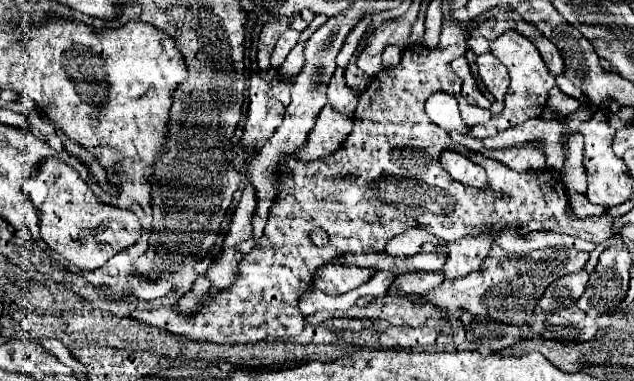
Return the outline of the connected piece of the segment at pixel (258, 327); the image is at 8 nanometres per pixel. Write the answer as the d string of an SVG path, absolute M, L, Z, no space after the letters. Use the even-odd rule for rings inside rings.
M448 22L442 26L438 48L408 46L398 68L382 70L368 90L362 92L354 114L354 132L346 138L342 152L310 164L292 158L280 168L276 180L282 192L270 208L264 234L252 252L242 258L238 266L240 276L226 292L208 296L198 314L182 316L172 306L132 312L132 318L190 340L216 344L288 339L298 336L304 328L298 298L310 288L310 280L320 266L330 262L332 256L346 252L382 252L388 240L408 228L424 228L446 242L504 230L520 236L548 230L590 242L611 238L615 218L607 210L602 216L578 218L570 212L562 182L548 174L540 182L540 178L518 174L504 164L476 154L476 162L488 172L488 184L496 192L476 190L448 176L440 164L440 154L452 140L447 133L446 142L439 136L441 131L424 112L424 102L432 90L460 94L462 80L454 74L450 62L454 56L466 54L466 50L464 30ZM314 230L328 234L326 246L316 246L310 240Z

